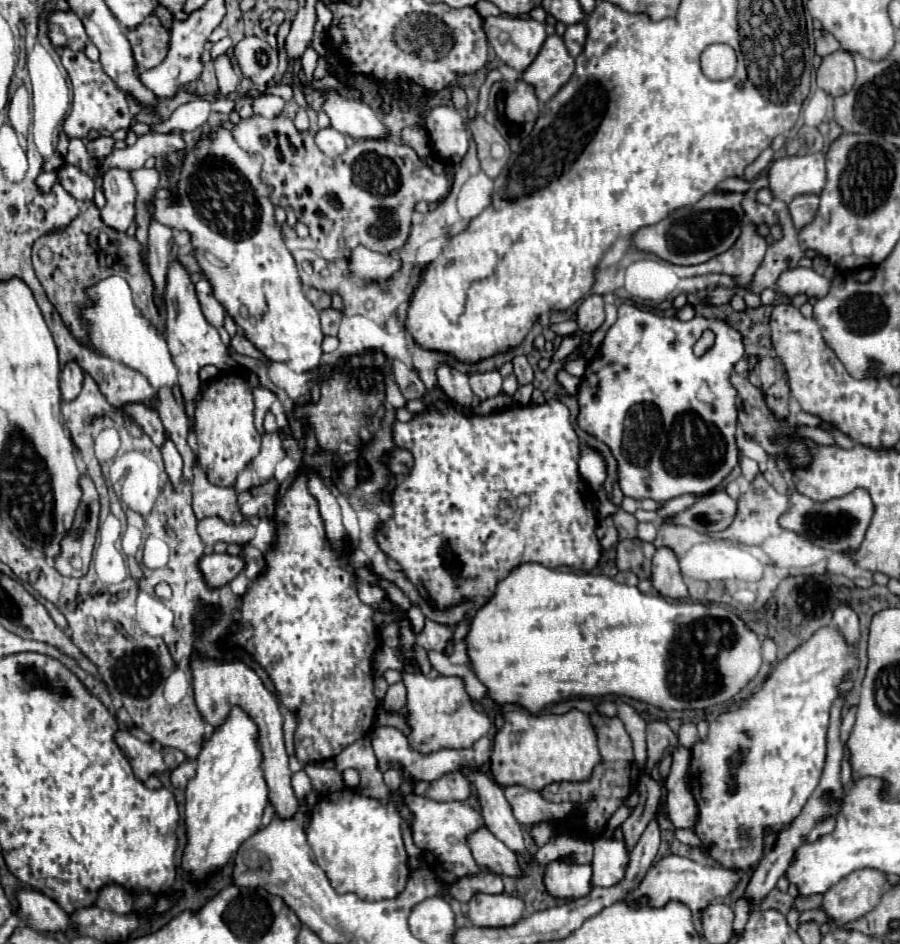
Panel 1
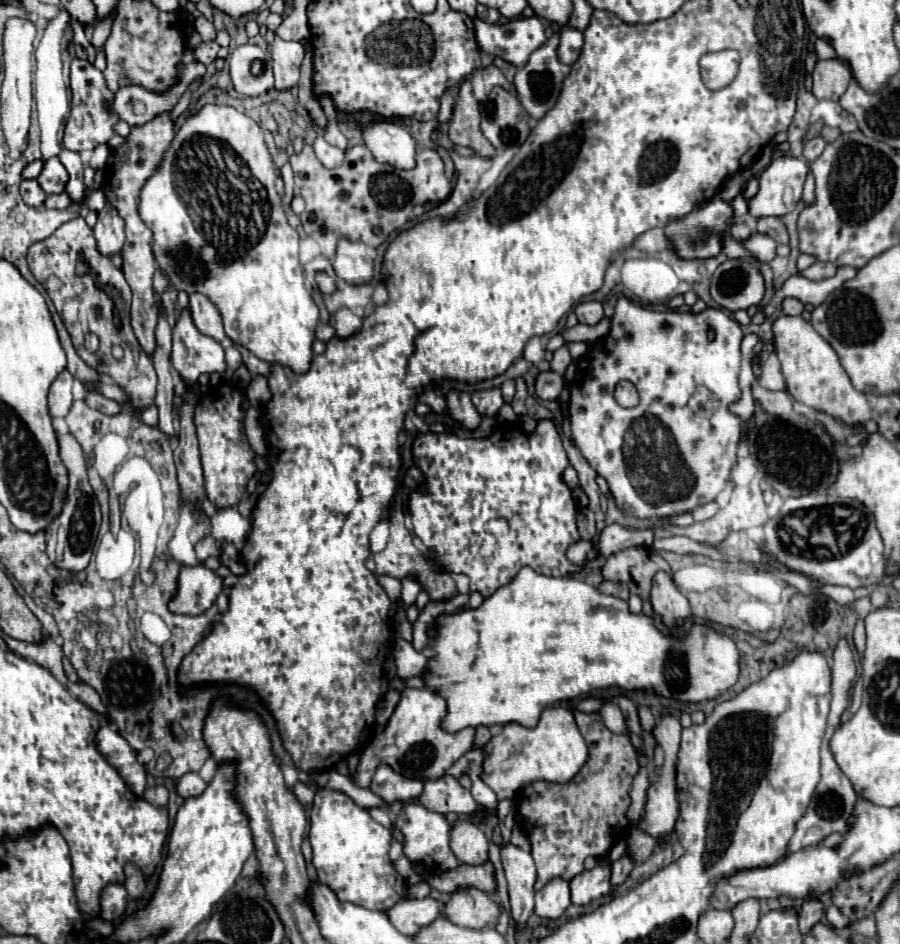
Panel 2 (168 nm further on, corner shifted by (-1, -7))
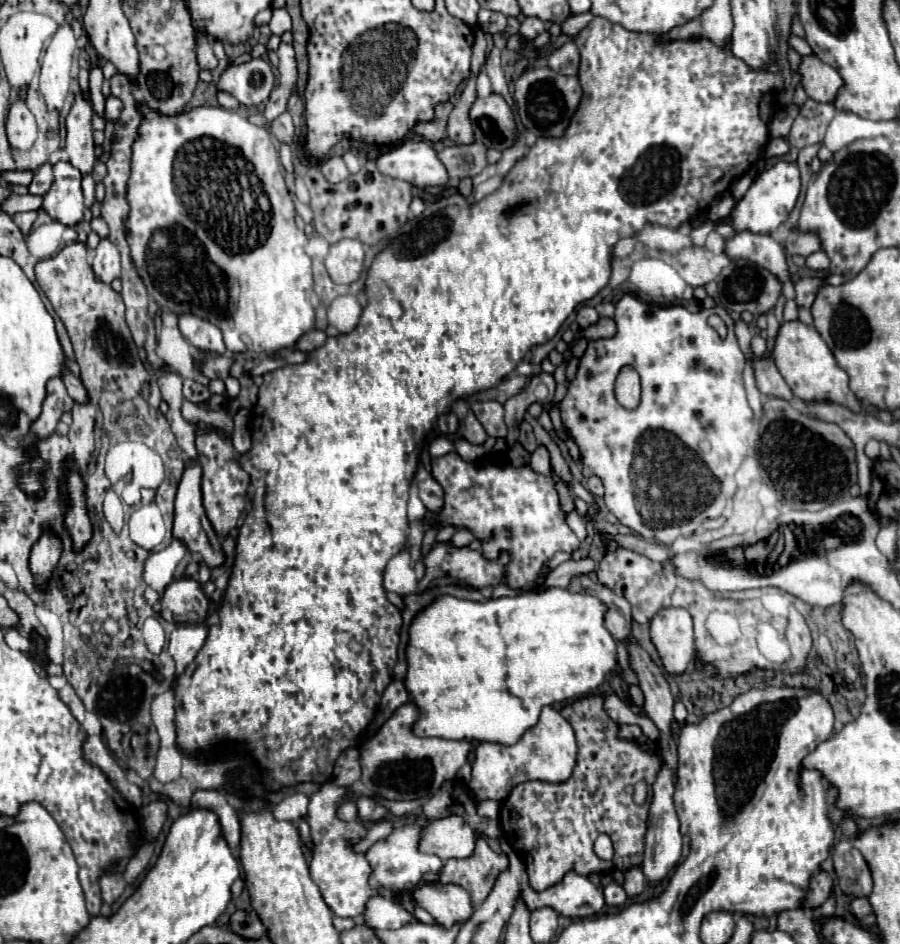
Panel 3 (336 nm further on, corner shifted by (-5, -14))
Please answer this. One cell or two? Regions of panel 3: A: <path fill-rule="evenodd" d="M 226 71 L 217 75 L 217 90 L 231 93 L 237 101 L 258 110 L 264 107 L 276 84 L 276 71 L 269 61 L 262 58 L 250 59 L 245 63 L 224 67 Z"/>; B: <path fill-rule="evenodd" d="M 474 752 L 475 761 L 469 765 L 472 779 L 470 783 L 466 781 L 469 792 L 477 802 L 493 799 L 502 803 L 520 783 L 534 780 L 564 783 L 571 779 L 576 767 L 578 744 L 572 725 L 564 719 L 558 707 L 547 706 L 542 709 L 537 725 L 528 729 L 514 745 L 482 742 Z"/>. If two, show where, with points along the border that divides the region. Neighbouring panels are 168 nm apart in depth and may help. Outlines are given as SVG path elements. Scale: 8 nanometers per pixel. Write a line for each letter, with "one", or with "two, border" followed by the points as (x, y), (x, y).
A: one
B: one

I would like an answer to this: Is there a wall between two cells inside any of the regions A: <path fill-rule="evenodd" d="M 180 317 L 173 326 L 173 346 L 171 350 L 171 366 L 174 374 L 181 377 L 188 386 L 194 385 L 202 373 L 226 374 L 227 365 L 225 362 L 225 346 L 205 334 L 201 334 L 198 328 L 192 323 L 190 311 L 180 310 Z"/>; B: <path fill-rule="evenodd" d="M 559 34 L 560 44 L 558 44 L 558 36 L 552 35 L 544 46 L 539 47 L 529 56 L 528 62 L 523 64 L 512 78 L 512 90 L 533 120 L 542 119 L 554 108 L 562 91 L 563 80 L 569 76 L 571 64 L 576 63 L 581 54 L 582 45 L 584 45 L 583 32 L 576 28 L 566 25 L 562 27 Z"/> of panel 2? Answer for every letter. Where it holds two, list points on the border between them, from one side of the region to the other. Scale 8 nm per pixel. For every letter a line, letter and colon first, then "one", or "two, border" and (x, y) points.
A: one
B: two, border (558, 44), (556, 48), (558, 58), (570, 66)

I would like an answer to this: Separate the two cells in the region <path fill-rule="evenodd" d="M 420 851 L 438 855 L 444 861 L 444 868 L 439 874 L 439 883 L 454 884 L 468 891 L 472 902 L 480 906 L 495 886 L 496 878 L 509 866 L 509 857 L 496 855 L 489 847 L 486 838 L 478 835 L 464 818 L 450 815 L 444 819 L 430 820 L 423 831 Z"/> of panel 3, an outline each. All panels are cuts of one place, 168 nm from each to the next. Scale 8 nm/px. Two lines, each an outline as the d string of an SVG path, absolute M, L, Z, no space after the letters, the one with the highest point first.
M459 815L430 820L423 831L420 851L438 855L444 862L471 858L475 854L477 836L478 832Z
M478 835L475 854L467 859L447 859L439 874L439 883L454 884L468 891L472 902L480 906L495 886L496 878L509 866L509 857L496 855L486 838Z

